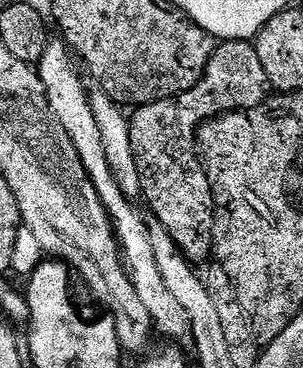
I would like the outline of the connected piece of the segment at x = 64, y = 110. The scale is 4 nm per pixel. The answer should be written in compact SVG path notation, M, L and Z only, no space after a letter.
M62 39L48 40L45 55L41 55L37 66L39 82L47 93L47 102L55 121L69 135L77 155L87 172L87 178L93 183L101 203L107 208L107 215L115 226L115 240L119 242L119 252L123 258L123 268L127 271L127 278L133 283L133 291L137 291L137 299L141 301L145 311L149 311L151 324L167 337L172 337L172 342L183 343L191 335L191 320L185 315L185 307L173 299L169 287L165 287L165 279L161 279L161 271L157 271L157 257L153 255L153 245L149 232L148 222L143 222L143 217L134 209L132 202L123 194L121 187L113 179L109 171L109 161L105 159L105 147L101 144L101 131L97 128L97 119L93 119L91 99L88 86L83 86L75 71L73 54L66 41Z

